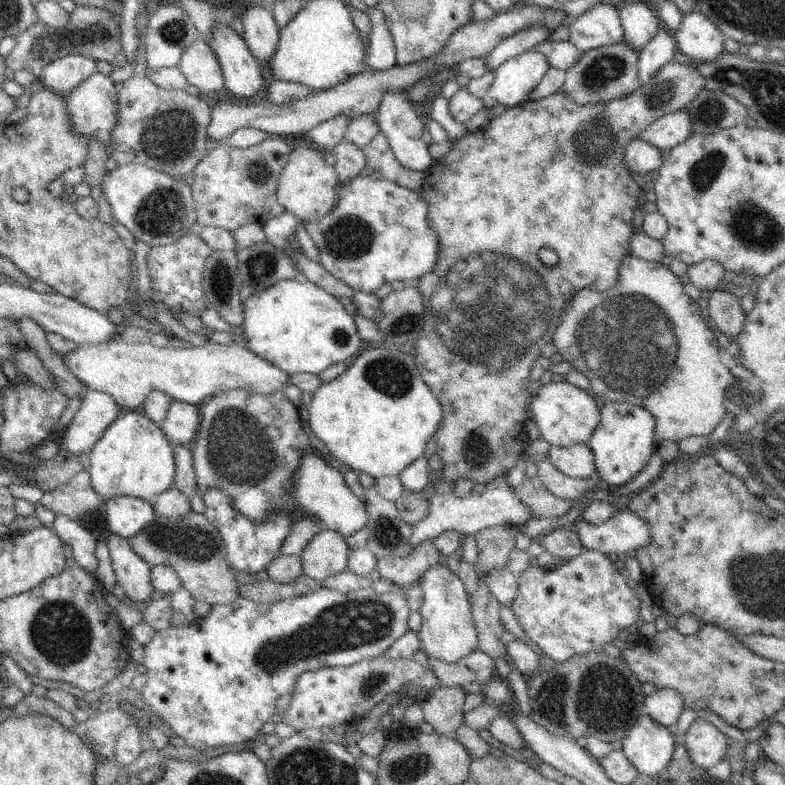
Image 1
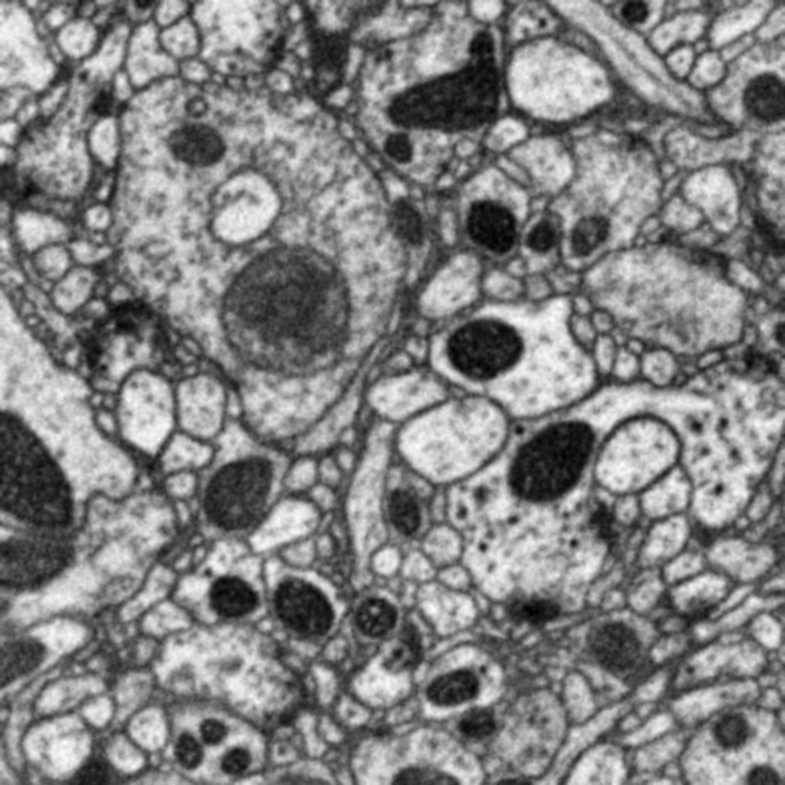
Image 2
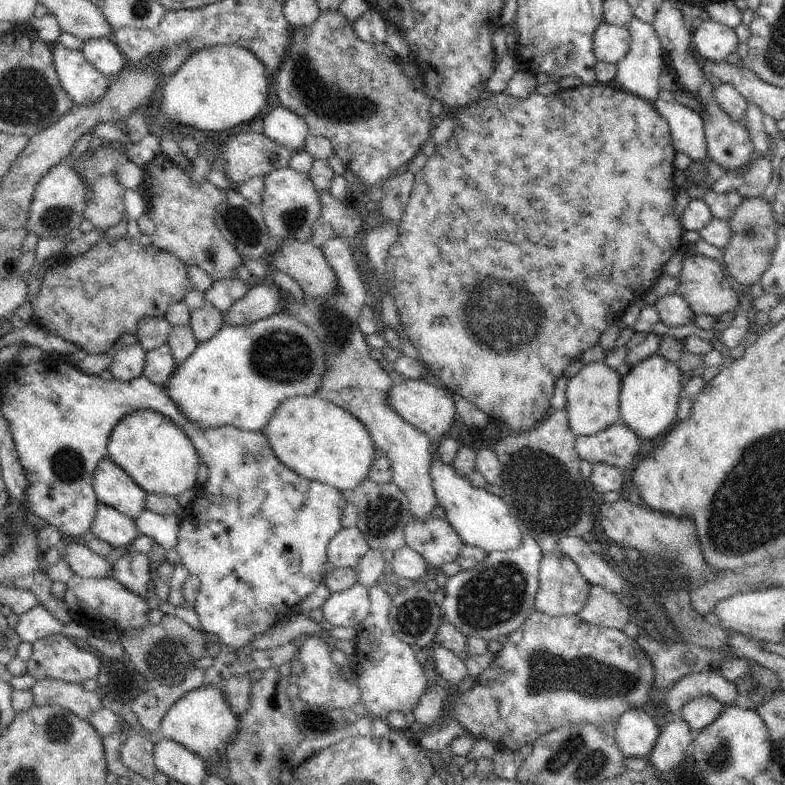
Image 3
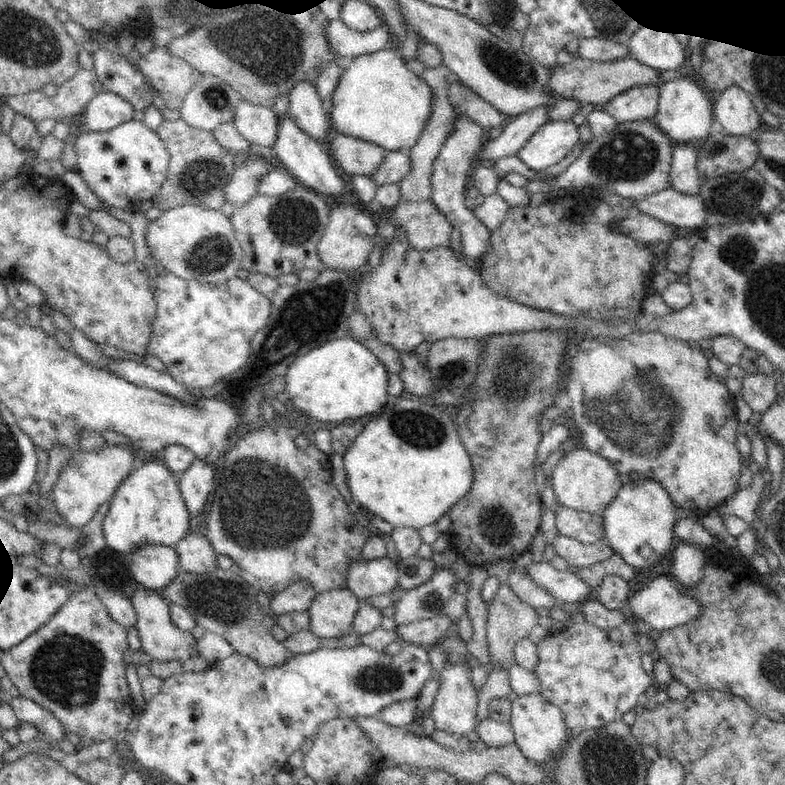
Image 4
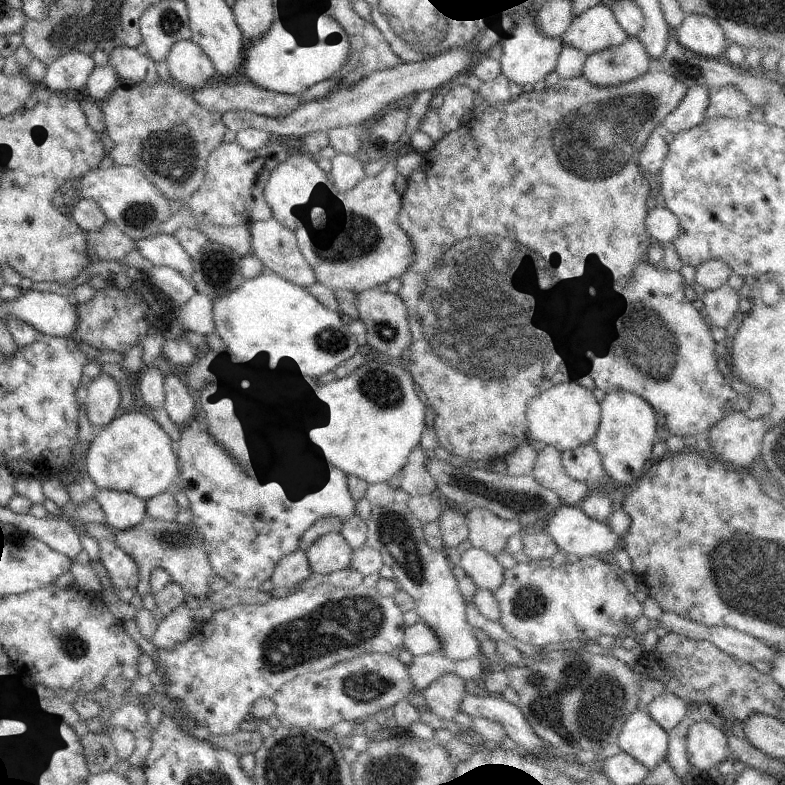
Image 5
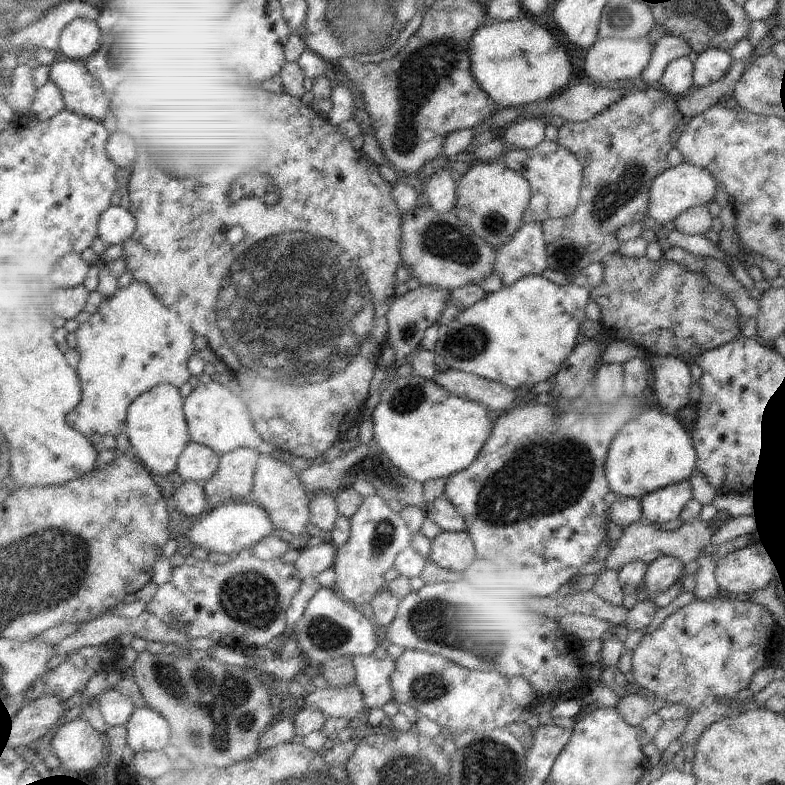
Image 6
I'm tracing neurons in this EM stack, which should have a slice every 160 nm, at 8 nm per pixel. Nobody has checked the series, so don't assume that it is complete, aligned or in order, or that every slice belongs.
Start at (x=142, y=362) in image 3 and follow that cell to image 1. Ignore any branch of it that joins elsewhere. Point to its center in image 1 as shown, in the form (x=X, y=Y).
(x=98, y=411)

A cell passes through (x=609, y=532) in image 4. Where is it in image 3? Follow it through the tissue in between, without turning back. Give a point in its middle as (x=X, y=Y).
(x=651, y=391)

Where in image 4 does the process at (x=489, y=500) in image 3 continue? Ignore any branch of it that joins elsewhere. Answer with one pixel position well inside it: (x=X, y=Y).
(x=660, y=605)

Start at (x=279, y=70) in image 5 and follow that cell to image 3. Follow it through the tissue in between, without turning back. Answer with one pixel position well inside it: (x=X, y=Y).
(x=222, y=86)

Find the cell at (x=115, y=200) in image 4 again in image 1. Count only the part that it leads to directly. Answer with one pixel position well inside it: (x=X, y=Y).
(x=93, y=108)

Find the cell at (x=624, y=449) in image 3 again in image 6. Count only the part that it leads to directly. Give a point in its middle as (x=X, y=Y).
(x=197, y=463)

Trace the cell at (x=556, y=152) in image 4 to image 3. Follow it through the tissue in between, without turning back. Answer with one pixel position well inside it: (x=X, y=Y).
(x=556, y=14)

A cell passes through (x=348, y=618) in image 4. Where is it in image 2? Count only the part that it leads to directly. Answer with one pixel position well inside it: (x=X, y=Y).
(x=442, y=545)

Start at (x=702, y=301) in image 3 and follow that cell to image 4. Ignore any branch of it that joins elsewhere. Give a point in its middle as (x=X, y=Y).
(x=759, y=392)

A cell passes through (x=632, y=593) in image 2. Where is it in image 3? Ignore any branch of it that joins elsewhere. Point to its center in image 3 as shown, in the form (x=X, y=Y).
(x=135, y=571)

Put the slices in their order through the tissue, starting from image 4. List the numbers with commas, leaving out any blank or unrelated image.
4, 1, 5, 6, 2, 3

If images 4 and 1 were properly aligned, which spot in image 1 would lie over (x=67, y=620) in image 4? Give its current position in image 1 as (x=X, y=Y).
(x=55, y=578)

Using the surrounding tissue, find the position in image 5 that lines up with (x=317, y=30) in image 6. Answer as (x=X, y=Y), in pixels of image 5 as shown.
(x=467, y=30)

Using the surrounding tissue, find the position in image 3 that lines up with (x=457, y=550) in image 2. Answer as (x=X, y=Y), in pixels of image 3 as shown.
(x=327, y=550)

